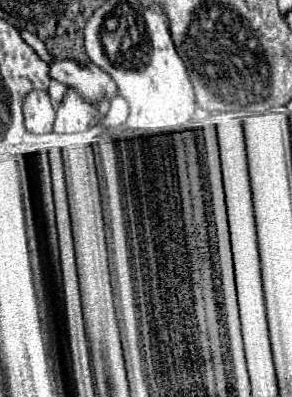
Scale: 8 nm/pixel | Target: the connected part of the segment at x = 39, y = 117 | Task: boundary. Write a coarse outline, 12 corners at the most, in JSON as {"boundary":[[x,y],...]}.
{"boundary":[[31,91],[23,103],[31,133],[53,129],[55,109],[47,91]]}

